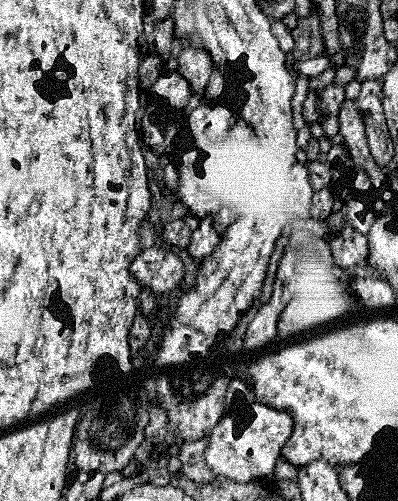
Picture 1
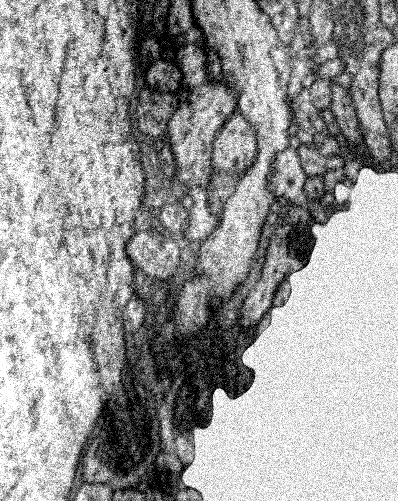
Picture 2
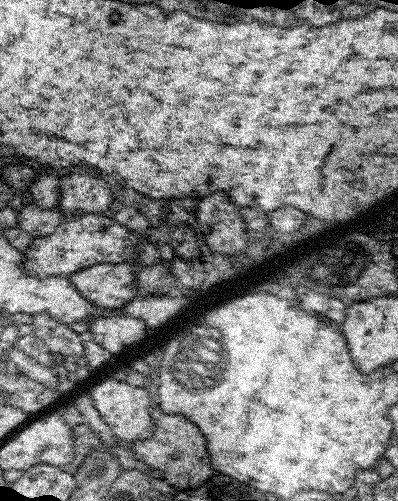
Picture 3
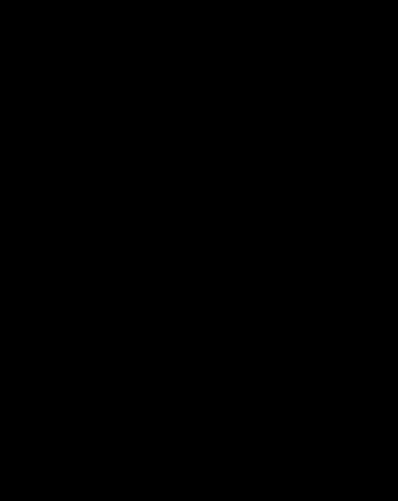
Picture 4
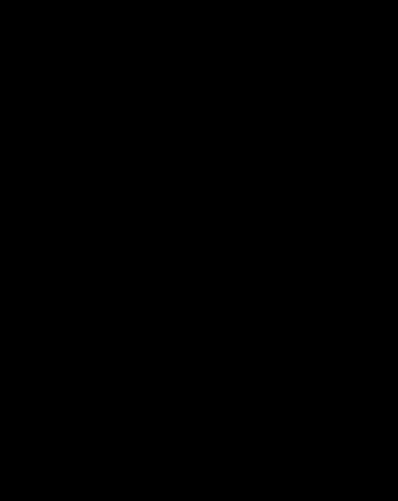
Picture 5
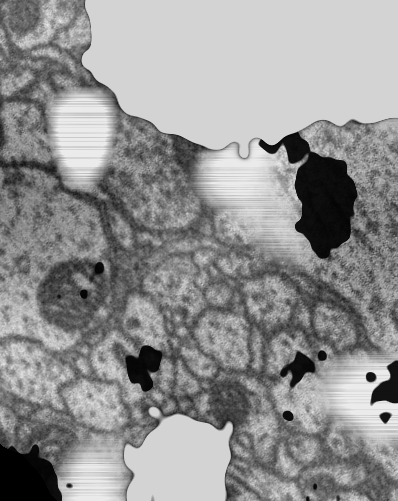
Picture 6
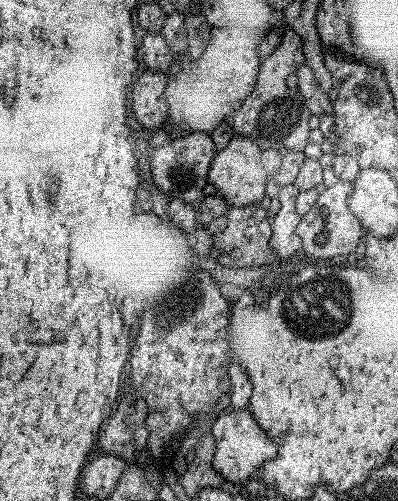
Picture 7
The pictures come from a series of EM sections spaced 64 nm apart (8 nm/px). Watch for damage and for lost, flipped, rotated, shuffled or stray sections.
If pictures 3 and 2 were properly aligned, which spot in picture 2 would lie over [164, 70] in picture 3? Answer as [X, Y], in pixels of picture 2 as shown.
[24, 170]

